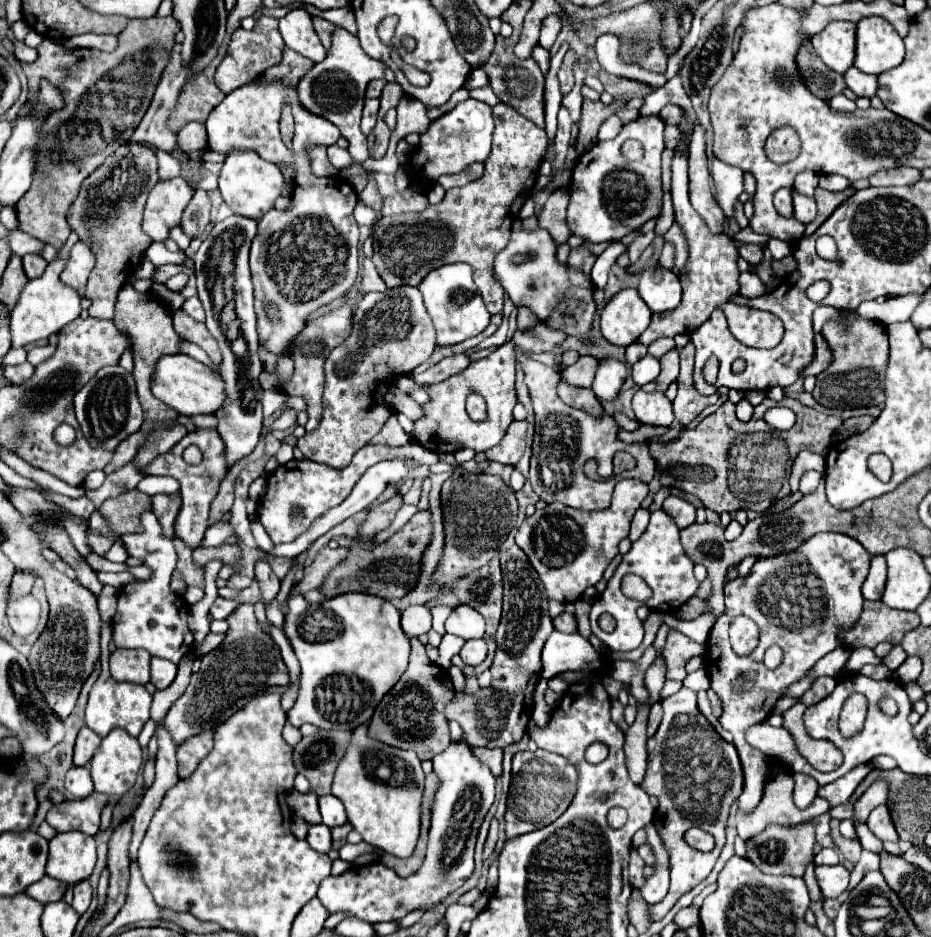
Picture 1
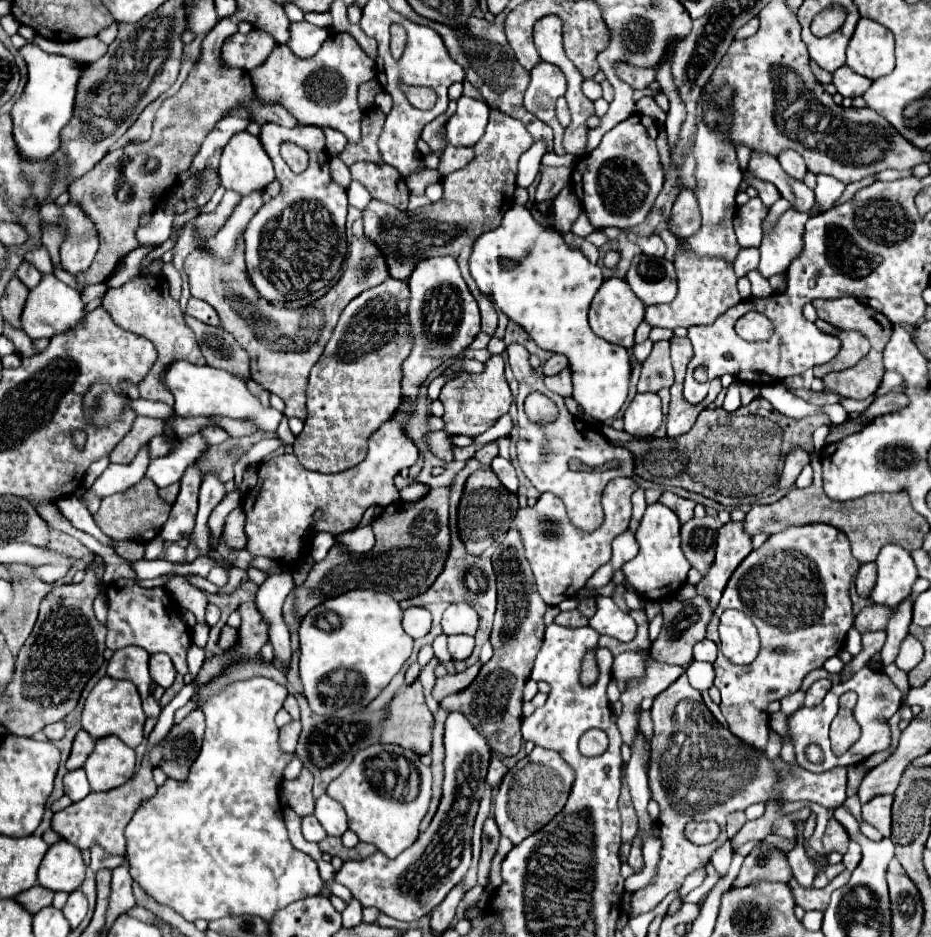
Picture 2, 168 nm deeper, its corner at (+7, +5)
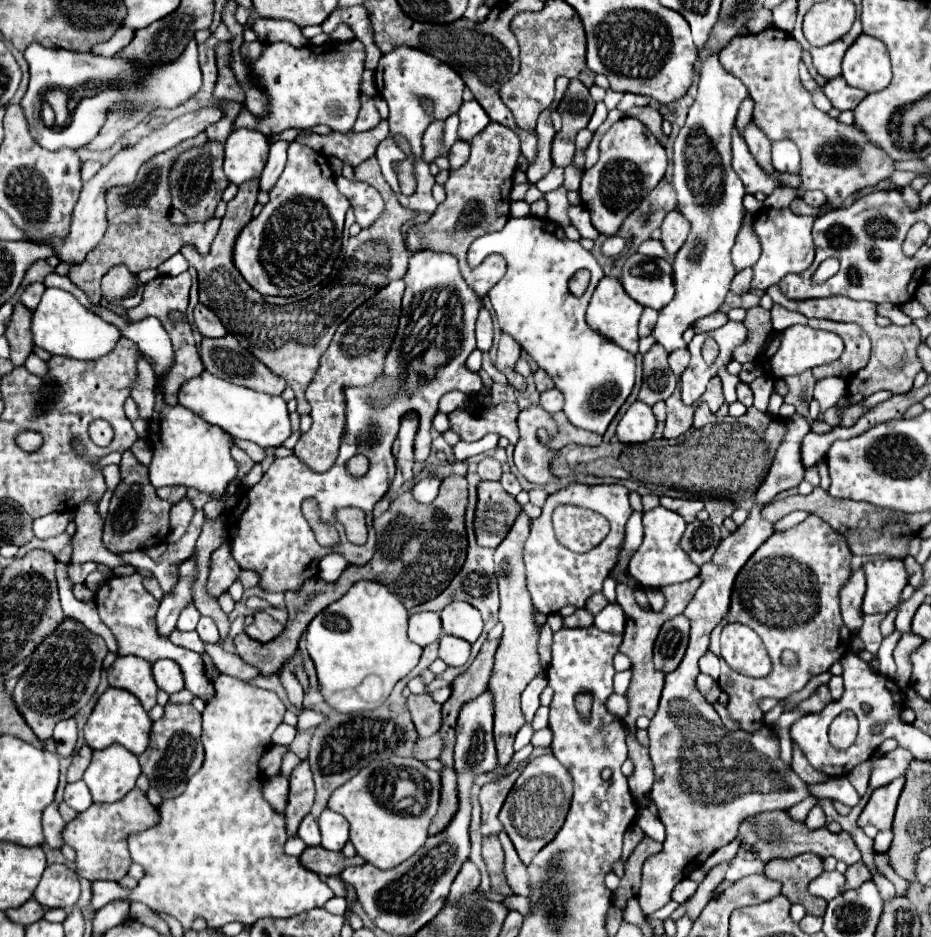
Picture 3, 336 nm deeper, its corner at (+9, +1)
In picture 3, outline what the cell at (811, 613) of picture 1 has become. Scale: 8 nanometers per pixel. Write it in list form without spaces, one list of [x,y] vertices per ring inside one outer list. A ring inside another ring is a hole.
[[[808,516],[794,528],[774,532],[740,570],[732,592],[730,614],[714,628],[712,638],[720,638],[722,628],[730,622],[746,624],[762,638],[772,658],[772,672],[766,678],[742,676],[722,660],[718,684],[730,696],[726,708],[742,730],[762,728],[764,714],[758,708],[762,698],[788,698],[792,692],[802,690],[812,676],[828,672],[830,666],[848,652],[852,632],[844,628],[838,592],[844,580],[848,580],[850,558],[852,552],[846,538],[822,518]],[[784,650],[796,654],[798,666],[790,668],[780,662]]]

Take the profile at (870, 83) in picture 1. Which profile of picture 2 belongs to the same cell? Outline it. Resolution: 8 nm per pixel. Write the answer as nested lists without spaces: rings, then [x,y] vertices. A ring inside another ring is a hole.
[[[840,66],[840,68],[834,72],[834,86],[836,86],[836,90],[838,90],[842,96],[850,96],[850,98],[862,96],[862,94],[870,88],[870,84],[872,84],[870,78],[856,74],[856,72],[854,72],[852,68],[848,68],[848,66]]]

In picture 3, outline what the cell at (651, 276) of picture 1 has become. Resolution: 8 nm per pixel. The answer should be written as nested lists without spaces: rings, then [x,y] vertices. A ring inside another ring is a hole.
[[[636,252],[628,256],[622,268],[622,286],[638,304],[660,310],[674,296],[672,266],[664,258],[650,258]]]

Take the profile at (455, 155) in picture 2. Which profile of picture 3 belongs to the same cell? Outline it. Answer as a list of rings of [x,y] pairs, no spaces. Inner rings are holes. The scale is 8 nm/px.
[[[458,140],[452,148],[450,148],[450,154],[448,154],[448,160],[450,160],[450,170],[458,170],[460,166],[466,164],[470,156],[470,142],[464,142],[464,140]]]

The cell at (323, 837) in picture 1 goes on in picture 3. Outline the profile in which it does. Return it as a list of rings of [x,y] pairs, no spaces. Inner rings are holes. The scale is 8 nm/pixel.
[[[308,814],[300,828],[298,828],[298,836],[304,840],[306,846],[318,846],[320,844],[320,830],[318,830],[318,822],[312,818],[312,814]]]

